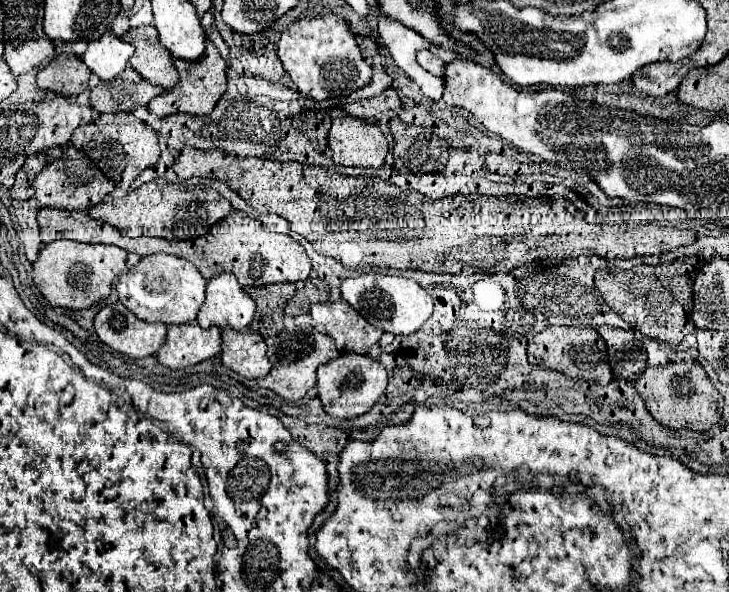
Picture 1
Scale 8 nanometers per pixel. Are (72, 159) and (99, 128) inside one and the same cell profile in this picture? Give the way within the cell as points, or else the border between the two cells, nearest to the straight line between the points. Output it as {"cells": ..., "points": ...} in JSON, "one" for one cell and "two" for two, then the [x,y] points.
{"cells":"two","points":[[70,144],[90,157],[100,168],[100,171],[108,179],[111,179],[115,185]]}

